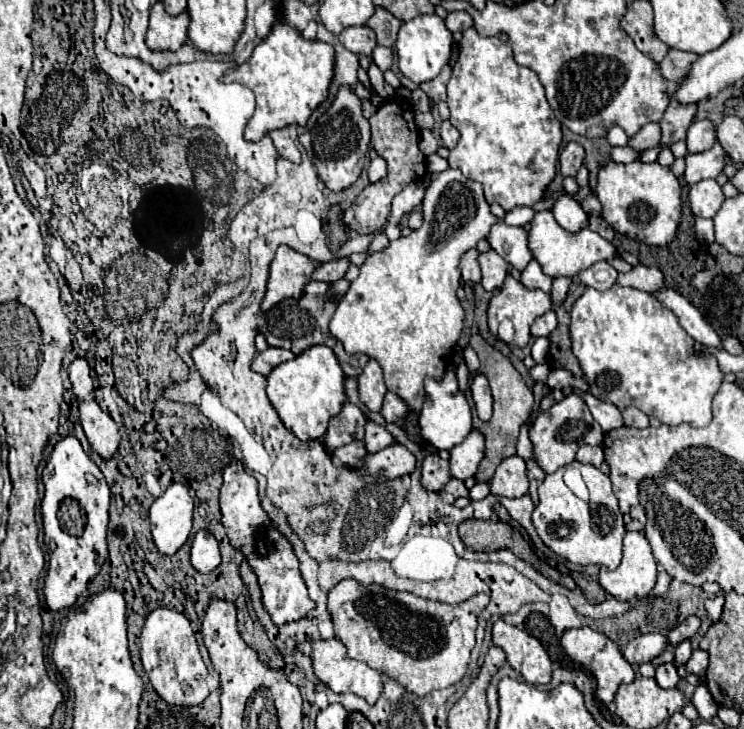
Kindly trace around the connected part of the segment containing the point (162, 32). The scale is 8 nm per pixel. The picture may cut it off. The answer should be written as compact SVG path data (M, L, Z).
M162 1L150 9L150 25L146 33L146 45L150 51L178 51L188 39L188 13L170 17L164 11Z

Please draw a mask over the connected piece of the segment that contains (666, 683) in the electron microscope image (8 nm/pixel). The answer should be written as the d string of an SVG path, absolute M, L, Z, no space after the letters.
M664 663L656 669L656 683L662 687L662 689L672 689L676 687L678 683L678 673L676 673L676 667L672 663Z

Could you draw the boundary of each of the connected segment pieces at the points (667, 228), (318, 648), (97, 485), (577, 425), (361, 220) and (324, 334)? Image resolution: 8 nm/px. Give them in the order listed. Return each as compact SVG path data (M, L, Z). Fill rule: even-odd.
M608 161L598 173L598 185L594 189L602 203L602 217L616 233L648 245L668 245L678 229L682 215L680 183L668 167L660 163L614 163Z
M328 639L328 641L314 641L314 643L302 643L298 645L298 649L310 657L312 661L312 669L314 669L314 675L326 685L330 687L334 693L354 693L362 699L366 699L368 705L374 705L378 695L382 693L382 681L380 681L380 673L370 669L366 663L360 663L360 661L354 661L348 657L346 653L346 647L342 645L342 641L338 639Z
M76 437L62 439L44 471L44 497L42 497L42 521L44 521L44 541L56 549L50 551L48 573L44 579L46 605L52 611L62 611L72 607L82 591L88 589L90 581L100 573L102 563L108 557L108 507L110 507L110 489L102 471L96 463L84 453Z
M576 393L564 397L562 401L554 403L548 411L540 413L528 427L528 433L530 433L530 441L532 441L532 459L536 459L536 463L540 465L540 469L544 473L554 473L560 467L570 465L582 443L600 445L600 441L604 437L600 425L594 421L590 409Z
M386 101L372 117L370 117L370 127L372 127L372 139L370 145L372 149L376 149L376 153L382 153L382 159L388 165L388 175L384 179L380 179L374 185L368 185L356 199L356 203L352 203L346 211L344 211L344 223L362 233L362 235L372 235L380 229L384 229L386 225L386 217L390 213L390 203L392 199L412 181L422 179L426 173L426 157L422 155L422 151L418 149L418 127L414 123L414 113L412 113L412 105L408 101Z
M310 281L304 287L304 293L298 299L284 299L278 305L274 305L270 311L264 313L262 323L260 323L260 333L266 337L270 347L282 347L282 349L288 349L288 351L292 351L296 355L300 355L302 351L306 351L312 345L328 345L334 351L334 355L338 357L344 375L346 377L358 377L362 373L364 365L368 363L368 357L362 355L362 353L348 355L344 351L342 343L330 335L328 323L330 323L330 319L334 315L336 305L334 305L332 299L326 297L326 291L328 291L328 283Z

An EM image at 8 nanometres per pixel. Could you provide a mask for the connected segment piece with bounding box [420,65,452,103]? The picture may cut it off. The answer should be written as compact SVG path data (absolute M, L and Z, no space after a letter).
M446 65L436 79L432 79L428 83L422 83L420 87L426 91L428 97L432 97L432 101L436 101L436 103L438 101L444 101L446 99L446 83L448 83L450 75L452 75L452 67Z

